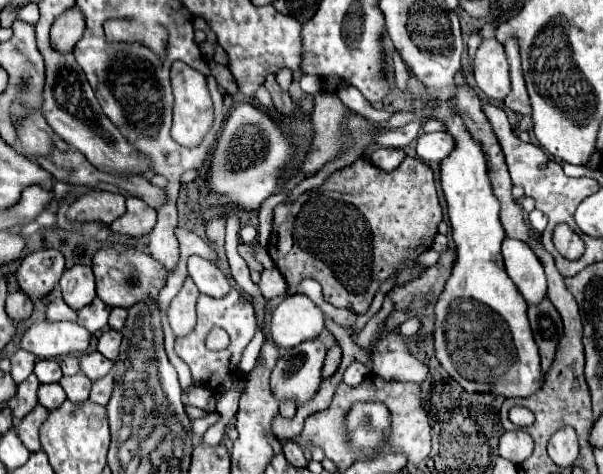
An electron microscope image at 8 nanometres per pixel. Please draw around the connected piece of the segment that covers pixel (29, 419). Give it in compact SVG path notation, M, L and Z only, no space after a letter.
M36 405L36 407L18 423L16 433L18 433L20 441L26 445L26 449L28 449L30 453L36 453L36 451L42 449L42 447L40 447L40 439L38 439L38 429L40 429L40 425L46 421L46 417L48 417L48 411L46 411L42 405Z

